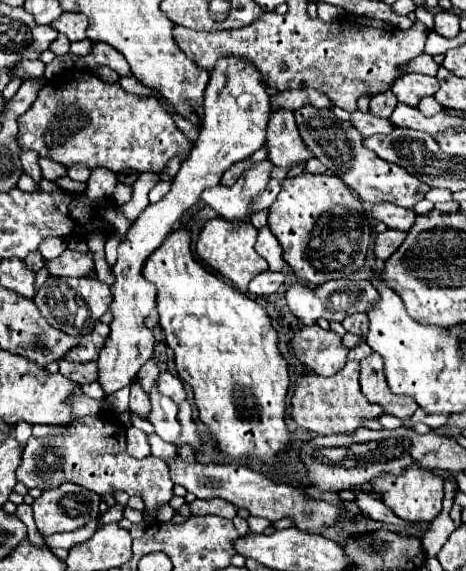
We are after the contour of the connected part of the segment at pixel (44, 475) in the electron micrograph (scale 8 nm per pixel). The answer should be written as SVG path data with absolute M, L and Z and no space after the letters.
M112 411L76 417L74 421L60 427L64 429L64 435L28 439L28 445L22 451L22 463L16 469L18 481L22 481L28 489L38 487L46 491L60 487L62 483L74 483L98 493L100 497L124 491L128 495L142 497L146 505L144 513L152 519L156 519L158 509L172 499L174 483L170 481L166 461L152 455L144 459L134 459L132 455L128 455L126 435L118 435L118 421Z

